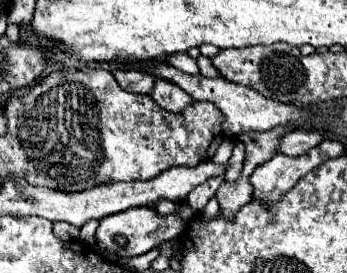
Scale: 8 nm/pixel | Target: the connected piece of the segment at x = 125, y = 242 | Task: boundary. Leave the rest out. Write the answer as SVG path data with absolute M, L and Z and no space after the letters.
M137 207L137 209L129 209L129 211L121 211L117 215L107 215L105 219L99 221L97 233L95 233L95 243L99 249L111 251L119 257L133 257L133 255L141 255L147 253L155 247L159 247L161 243L175 239L181 235L185 223L181 225L181 219L175 215L169 217L161 217L155 209L151 207Z

